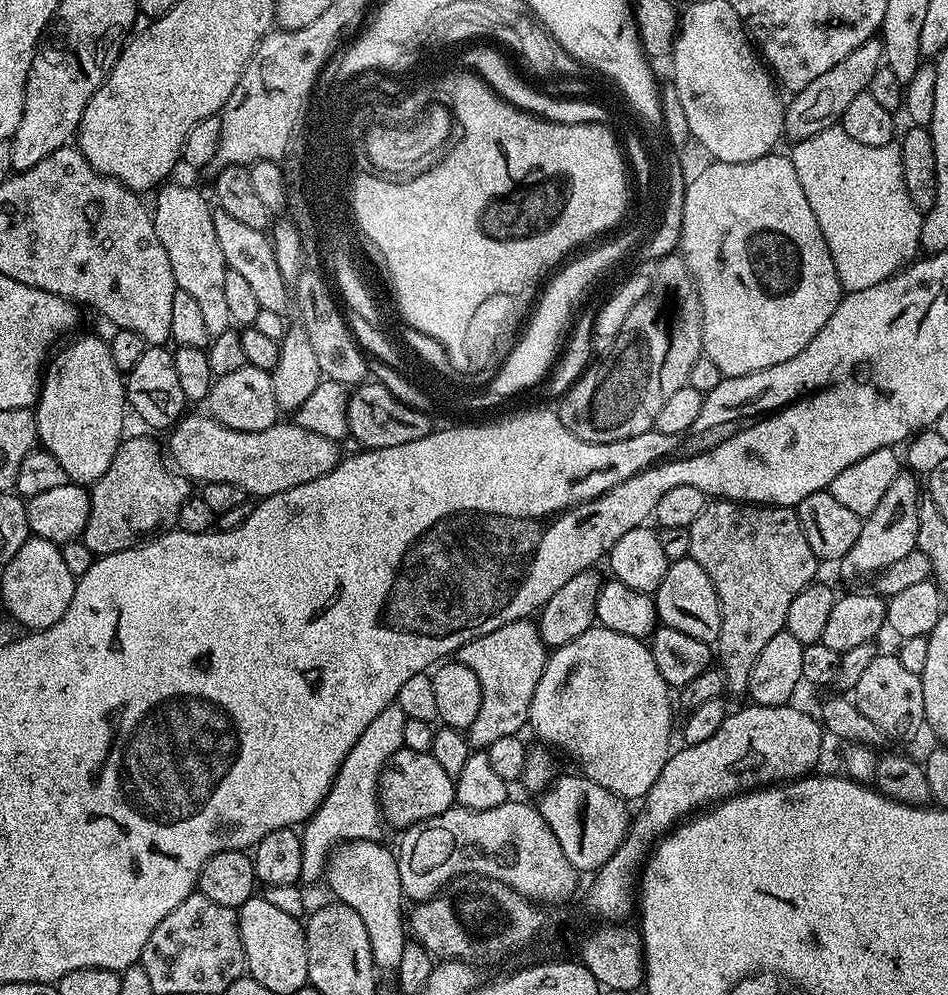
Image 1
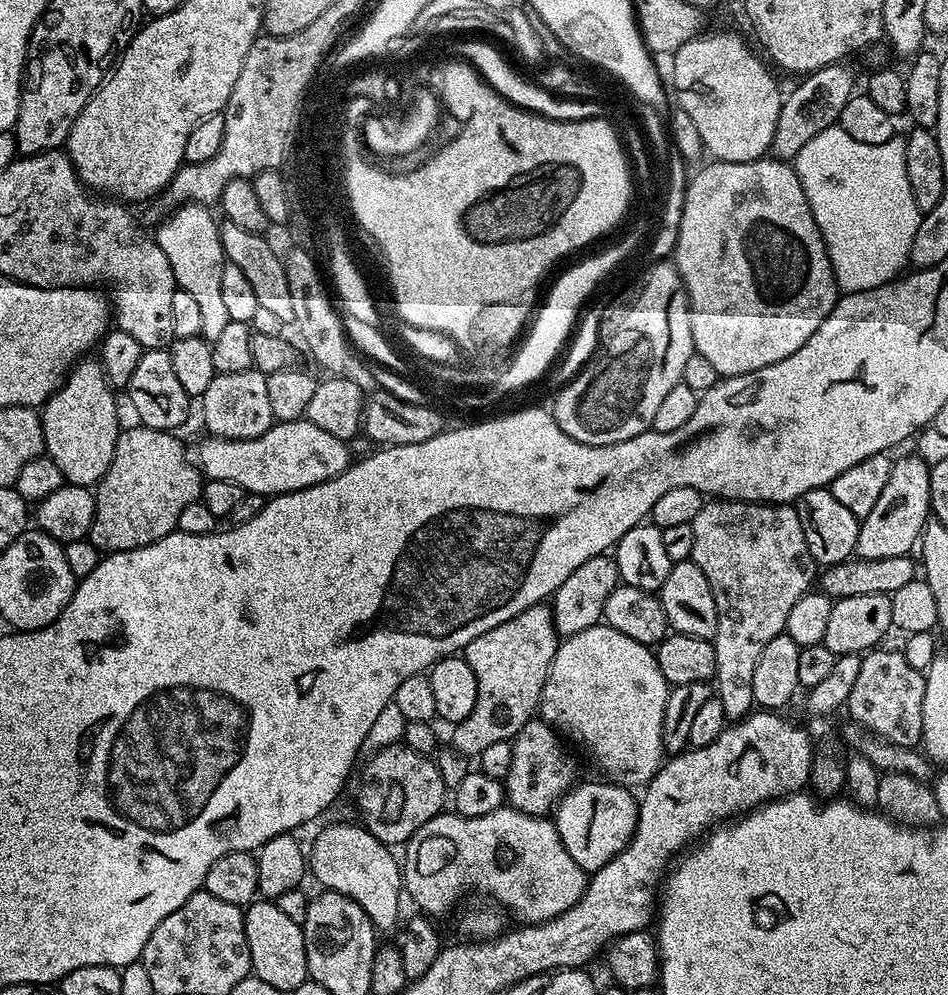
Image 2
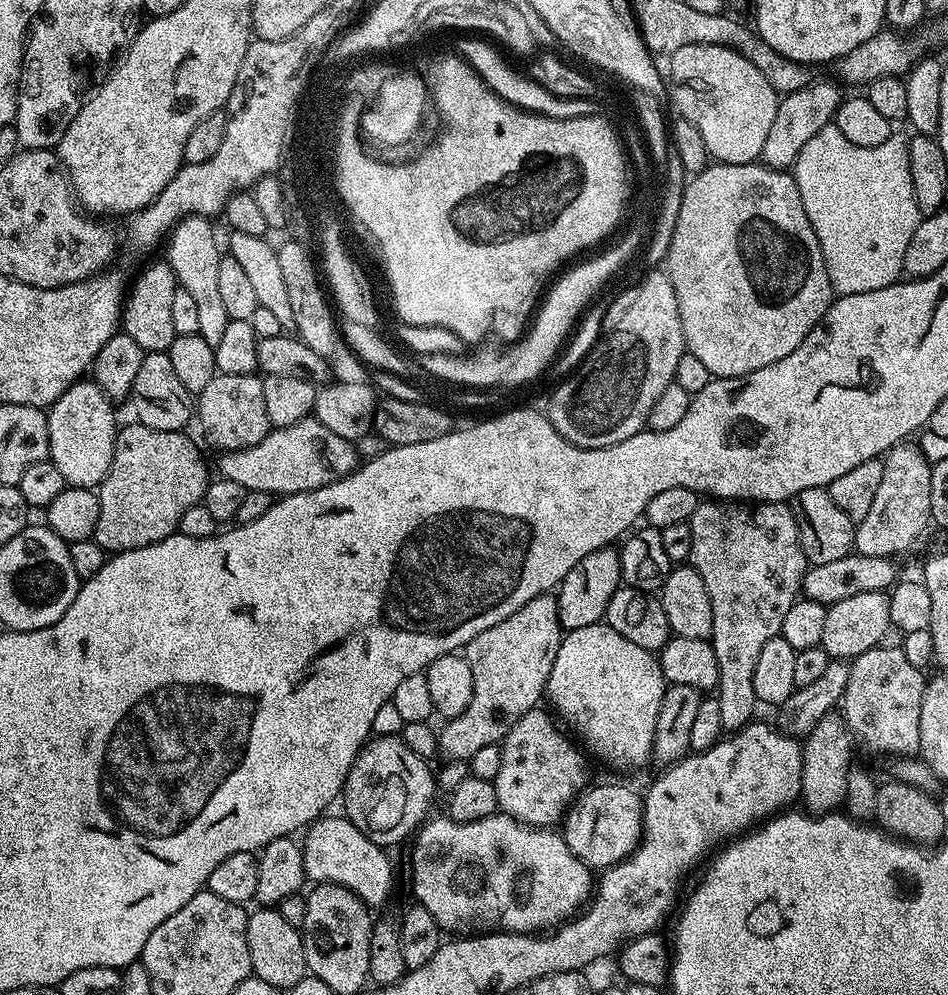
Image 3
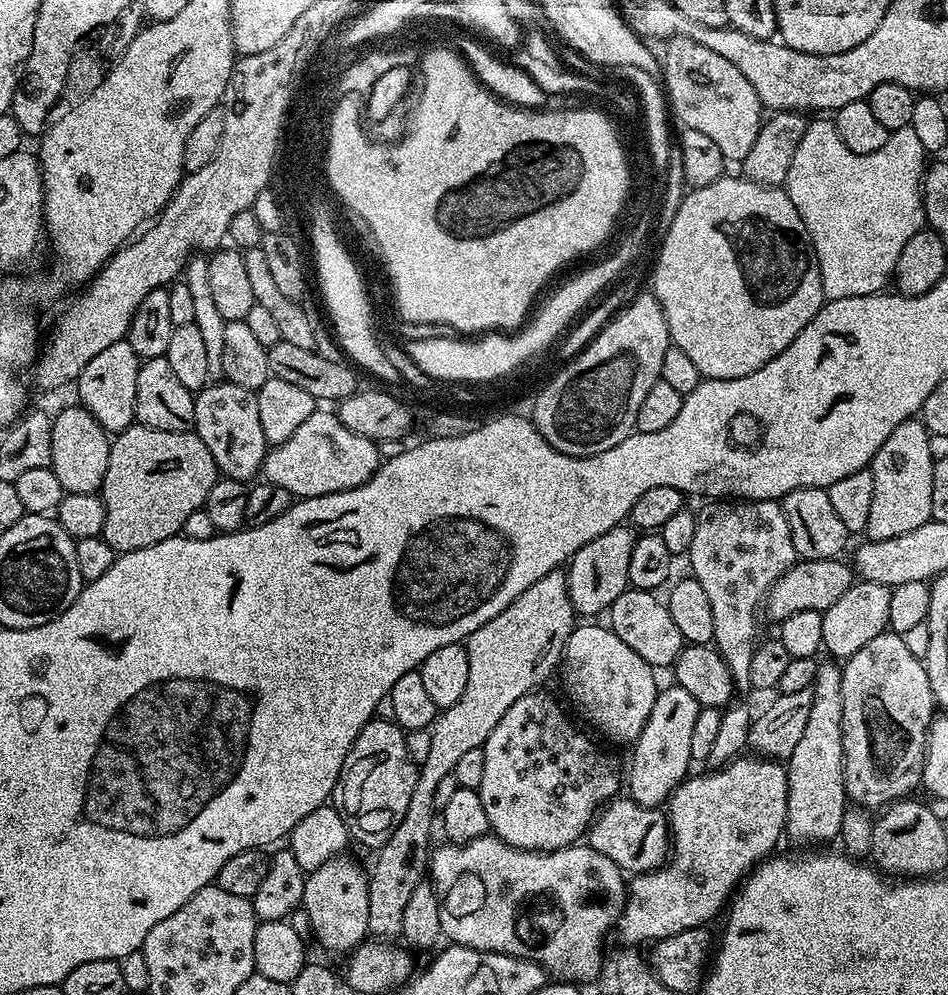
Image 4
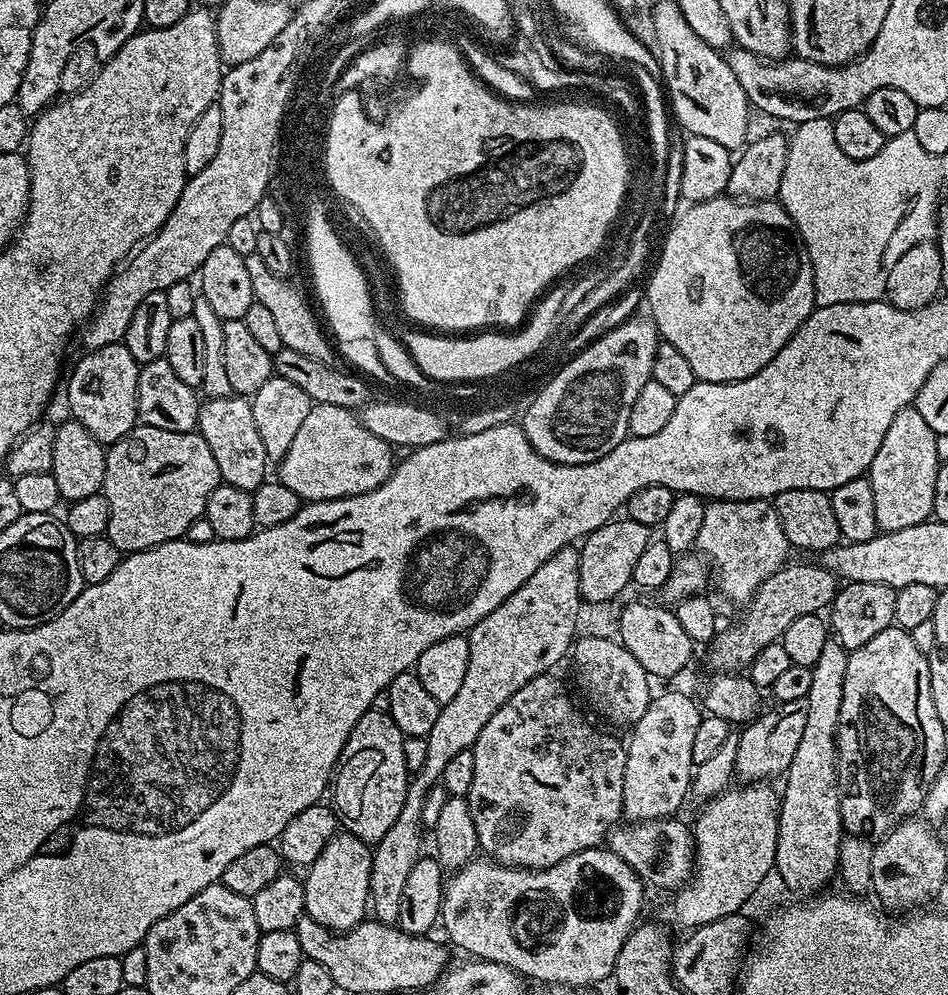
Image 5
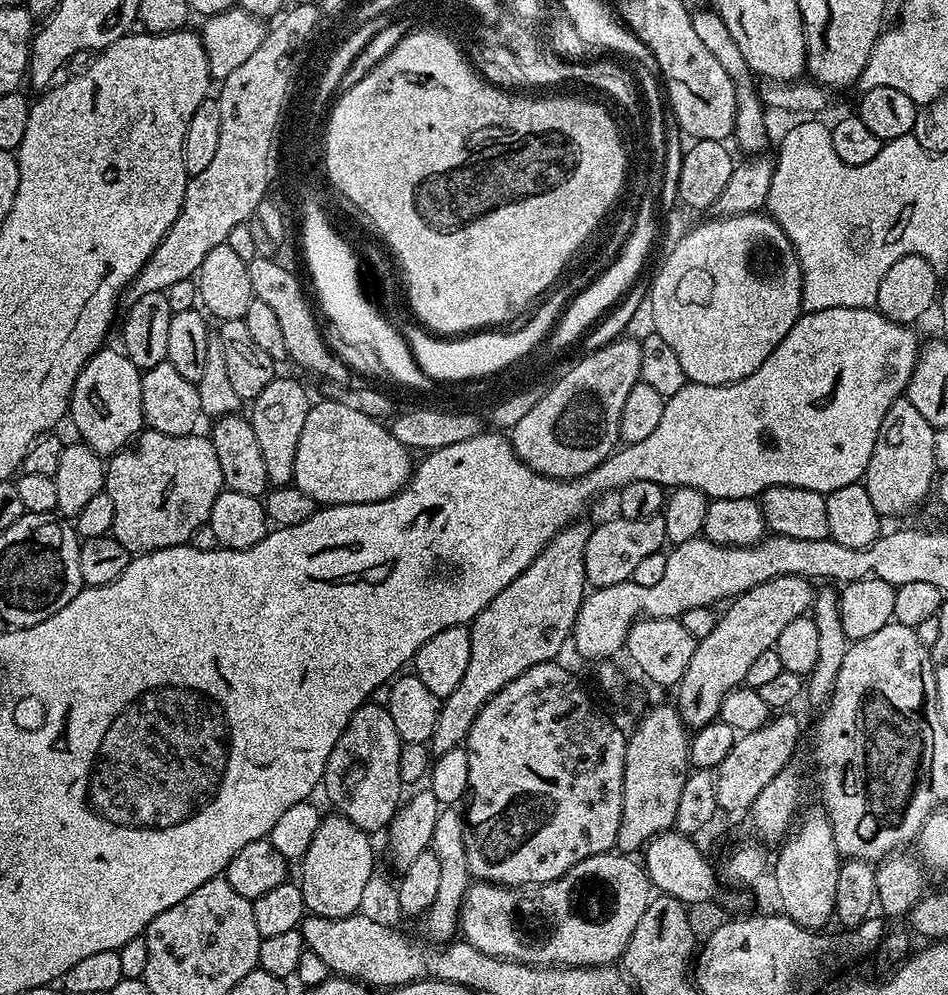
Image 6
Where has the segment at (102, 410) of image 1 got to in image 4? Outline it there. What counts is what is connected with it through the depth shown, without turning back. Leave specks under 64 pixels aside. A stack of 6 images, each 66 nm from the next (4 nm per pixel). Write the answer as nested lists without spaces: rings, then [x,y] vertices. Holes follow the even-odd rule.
[[[83,406],[64,408],[52,422],[52,469],[65,493],[99,493],[104,487],[110,458],[110,436]]]

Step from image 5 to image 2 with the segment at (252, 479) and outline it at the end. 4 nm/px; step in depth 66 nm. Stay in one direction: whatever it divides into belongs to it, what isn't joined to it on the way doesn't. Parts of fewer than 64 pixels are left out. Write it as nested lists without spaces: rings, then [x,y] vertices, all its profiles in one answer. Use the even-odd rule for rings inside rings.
[[[253,368],[238,374],[217,373],[198,402],[207,433],[226,440],[250,440],[272,428],[275,420],[266,382],[267,375]]]

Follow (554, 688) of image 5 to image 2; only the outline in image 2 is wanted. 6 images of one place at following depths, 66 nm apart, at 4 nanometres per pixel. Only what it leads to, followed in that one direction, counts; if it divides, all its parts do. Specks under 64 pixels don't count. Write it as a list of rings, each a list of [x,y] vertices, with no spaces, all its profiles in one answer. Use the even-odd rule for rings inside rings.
[[[533,718],[522,726],[522,730],[511,741],[510,770],[502,783],[507,803],[519,812],[547,817],[577,779],[576,768],[559,739],[561,737],[551,724],[545,724],[543,719]]]

